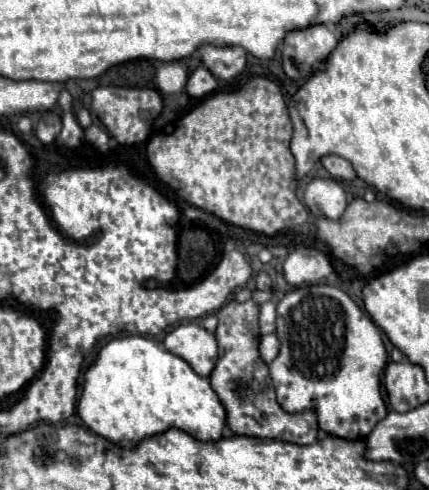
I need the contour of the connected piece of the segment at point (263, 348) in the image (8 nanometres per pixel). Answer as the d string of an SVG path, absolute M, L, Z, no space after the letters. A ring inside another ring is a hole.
M263 335L259 343L259 353L267 363L271 363L279 353L279 339L275 335Z

